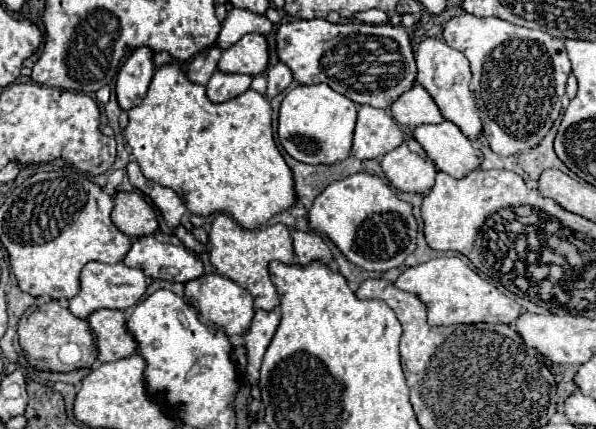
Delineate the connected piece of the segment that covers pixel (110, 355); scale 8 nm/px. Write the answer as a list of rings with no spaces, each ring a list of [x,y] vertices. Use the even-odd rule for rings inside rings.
[[[97,310],[89,316],[89,324],[97,336],[99,362],[115,362],[137,352],[137,342],[125,326],[125,312]]]

